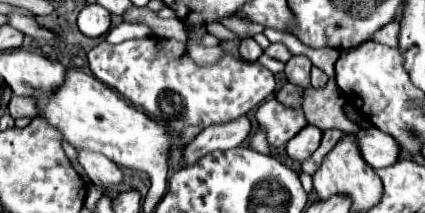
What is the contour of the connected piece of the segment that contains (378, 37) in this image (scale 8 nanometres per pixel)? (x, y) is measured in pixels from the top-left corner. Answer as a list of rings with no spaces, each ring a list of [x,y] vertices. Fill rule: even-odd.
[[[392,21],[388,25],[384,25],[382,29],[378,29],[374,35],[372,35],[372,41],[378,41],[378,43],[384,43],[388,47],[398,47],[398,21]]]

